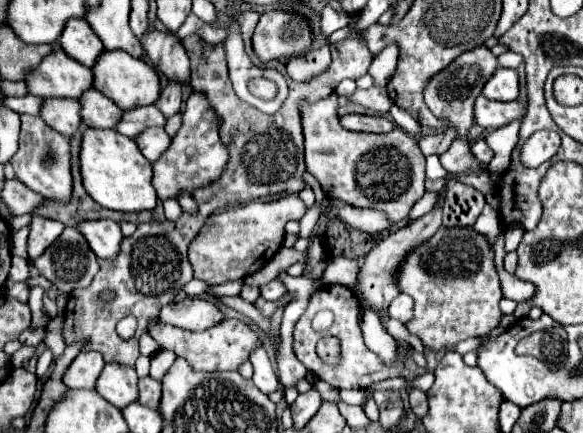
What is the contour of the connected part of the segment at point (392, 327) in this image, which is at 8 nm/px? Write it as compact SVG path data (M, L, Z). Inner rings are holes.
M390 318L386 323L386 329L387 332L391 334L395 340L405 340L412 344L416 351L424 354L421 340L419 340L419 338L416 336L411 335L404 324L398 320Z

